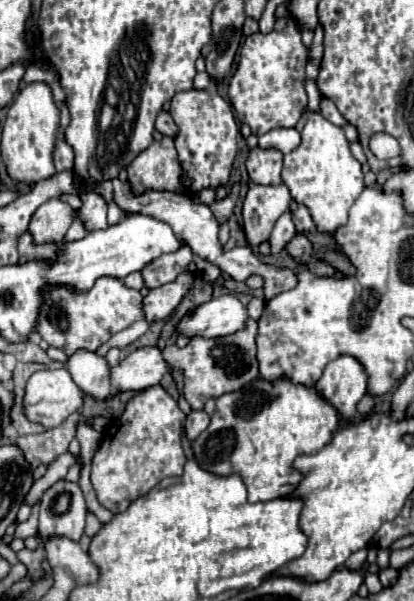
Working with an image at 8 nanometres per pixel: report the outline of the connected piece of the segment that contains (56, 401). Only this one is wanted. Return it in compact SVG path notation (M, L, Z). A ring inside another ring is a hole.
M64 367L44 369L44 371L36 371L28 379L26 395L24 395L24 411L30 421L42 423L46 429L52 429L52 427L62 425L66 421L66 417L72 415L74 411L82 411L84 397L86 397L86 393L72 381L68 369L64 369Z

